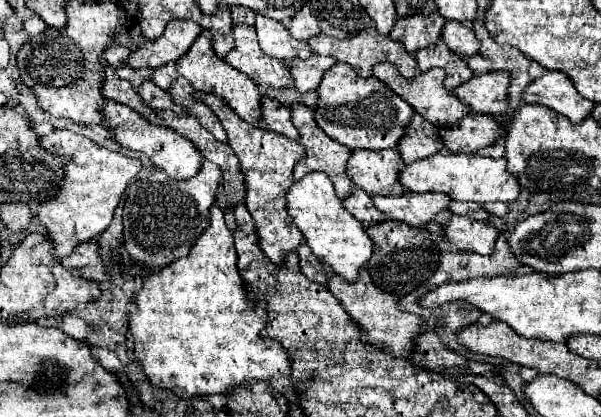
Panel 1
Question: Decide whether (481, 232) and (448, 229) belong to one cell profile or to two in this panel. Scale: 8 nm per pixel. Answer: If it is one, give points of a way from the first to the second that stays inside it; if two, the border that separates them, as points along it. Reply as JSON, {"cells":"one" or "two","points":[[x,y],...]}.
{"cells":"one","points":[[471,236]]}

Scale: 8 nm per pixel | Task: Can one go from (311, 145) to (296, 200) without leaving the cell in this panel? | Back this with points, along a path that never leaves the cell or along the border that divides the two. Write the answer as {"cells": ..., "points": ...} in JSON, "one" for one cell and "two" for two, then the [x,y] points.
{"cells":"two","points":[[294,181],[301,180],[307,173],[322,171],[327,174],[327,177],[329,177],[330,182],[333,184],[334,194],[342,200]]}

